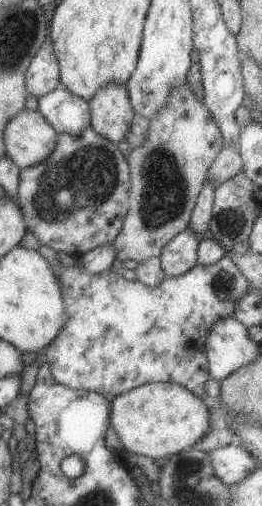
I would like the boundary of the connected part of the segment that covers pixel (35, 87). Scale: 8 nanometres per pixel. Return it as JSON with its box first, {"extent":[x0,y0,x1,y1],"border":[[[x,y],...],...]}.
{"extent":[24,49,59,99],"border":[[[40,49],[30,60],[24,77],[25,89],[30,96],[39,99],[57,87],[59,66],[53,51]]]}

